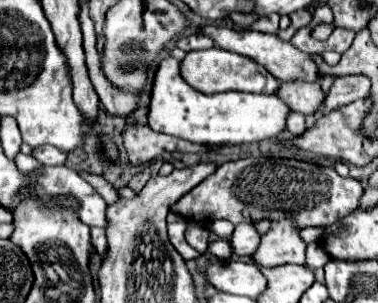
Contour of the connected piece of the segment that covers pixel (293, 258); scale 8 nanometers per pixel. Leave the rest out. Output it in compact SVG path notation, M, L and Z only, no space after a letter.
M272 221L272 229L262 235L252 261L260 267L278 267L286 263L306 265L306 243L298 237L294 221Z

